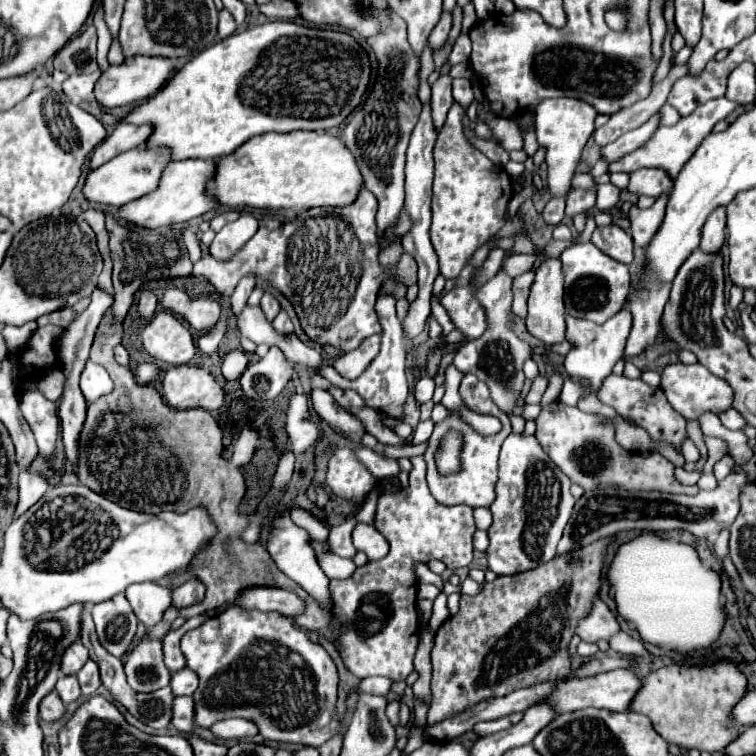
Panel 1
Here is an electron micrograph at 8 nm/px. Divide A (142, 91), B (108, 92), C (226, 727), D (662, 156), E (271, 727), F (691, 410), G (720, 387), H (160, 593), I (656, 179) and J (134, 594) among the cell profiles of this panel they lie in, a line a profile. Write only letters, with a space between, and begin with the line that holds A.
A B
C
D
E
F G
H J
I

